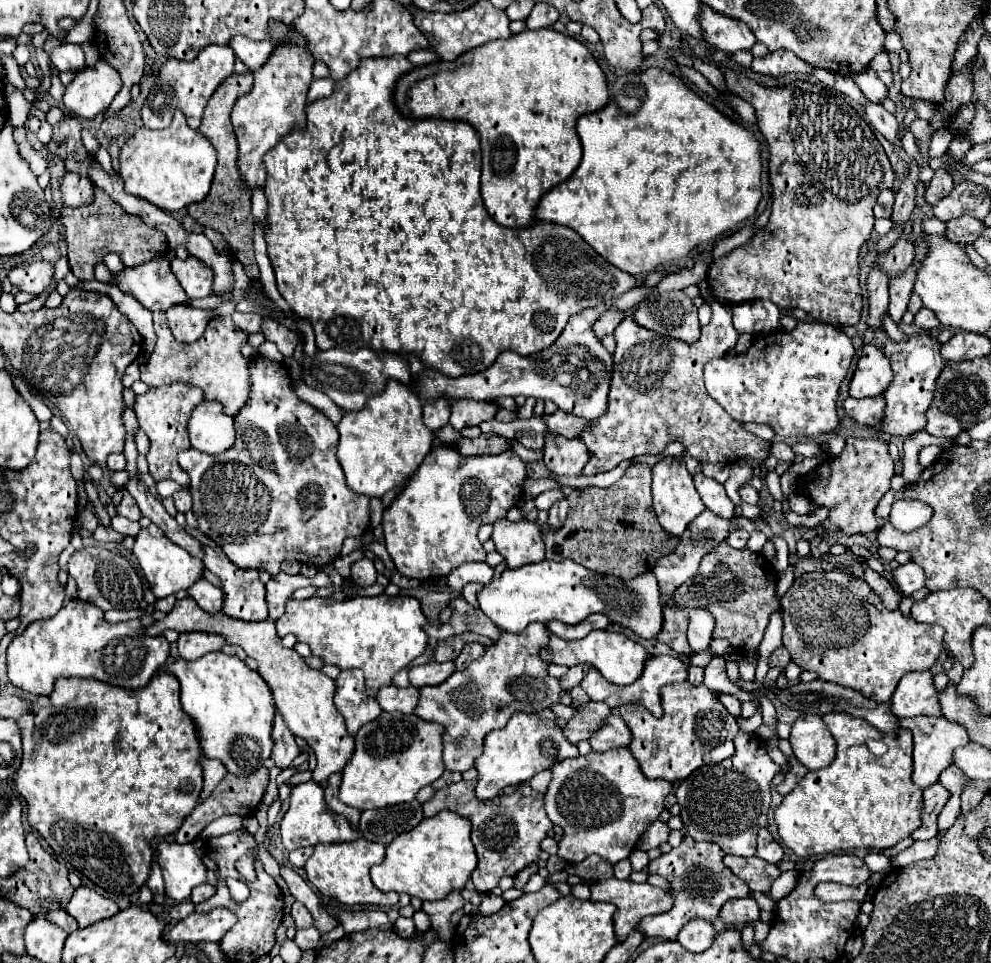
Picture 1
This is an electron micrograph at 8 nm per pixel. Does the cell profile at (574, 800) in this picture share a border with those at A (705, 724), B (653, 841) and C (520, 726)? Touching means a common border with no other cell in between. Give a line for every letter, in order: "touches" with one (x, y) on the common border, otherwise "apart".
A: touches (642, 771)
B: touches (644, 832)
C: touches (563, 760)

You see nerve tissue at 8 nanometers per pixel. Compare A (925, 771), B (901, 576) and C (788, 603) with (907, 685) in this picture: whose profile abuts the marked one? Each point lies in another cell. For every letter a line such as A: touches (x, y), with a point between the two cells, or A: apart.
A: touches (920, 714)
B: apart
C: touches (902, 677)

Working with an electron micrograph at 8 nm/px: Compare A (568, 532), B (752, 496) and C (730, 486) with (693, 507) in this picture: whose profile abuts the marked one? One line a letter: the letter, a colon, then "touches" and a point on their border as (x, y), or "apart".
A: touches (651, 492)
B: apart
C: apart

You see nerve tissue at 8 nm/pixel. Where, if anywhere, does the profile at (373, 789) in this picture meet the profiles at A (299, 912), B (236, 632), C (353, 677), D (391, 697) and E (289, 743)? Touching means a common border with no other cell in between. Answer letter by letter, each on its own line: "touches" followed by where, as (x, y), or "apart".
A: apart
B: touches (352, 754)
C: touches (368, 722)
D: touches (398, 710)
E: apart

